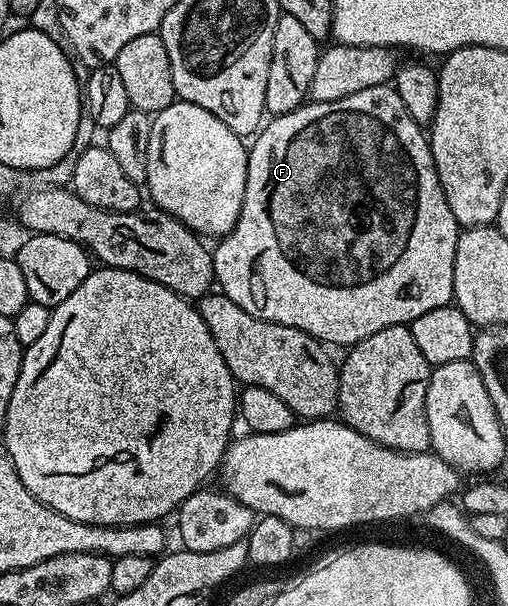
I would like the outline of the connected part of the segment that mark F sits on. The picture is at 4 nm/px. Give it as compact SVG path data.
M393 86L360 89L360 93L340 97L340 101L307 101L292 113L273 116L253 136L252 142L246 156L244 205L240 217L233 229L217 240L218 248L215 246L212 251L217 286L244 312L253 318L294 326L323 344L339 343L346 349L372 337L372 333L380 333L380 329L409 325L416 317L445 307L453 300L456 241L460 228L456 217L452 217L452 209L448 209L448 201L444 201L427 132L415 119L408 117L408 109L404 109L404 101L400 101Z

